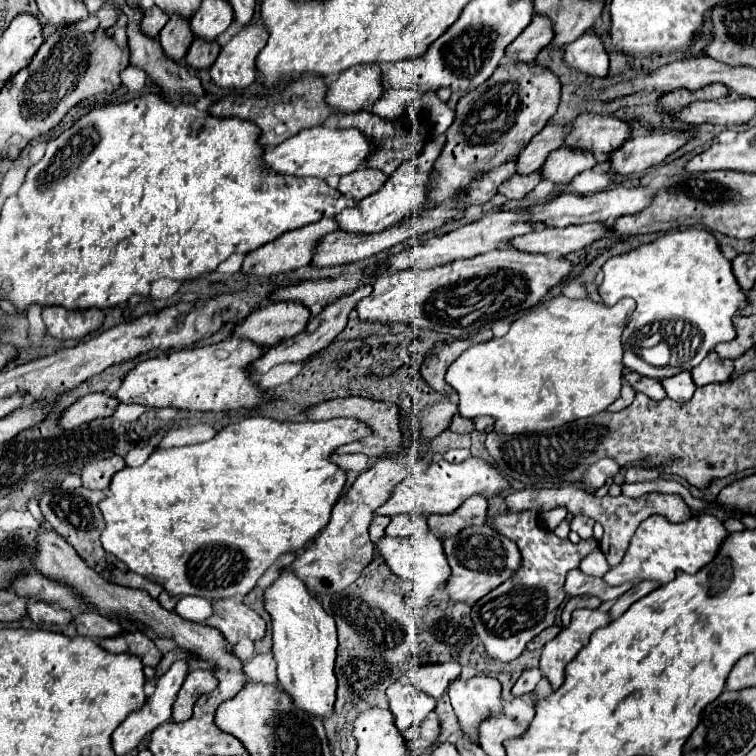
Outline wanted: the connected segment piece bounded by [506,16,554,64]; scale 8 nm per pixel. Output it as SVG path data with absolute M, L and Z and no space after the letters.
M534 16L532 22L520 32L520 36L506 48L506 54L516 54L514 60L522 64L534 62L538 52L550 44L552 36L554 32L550 20Z

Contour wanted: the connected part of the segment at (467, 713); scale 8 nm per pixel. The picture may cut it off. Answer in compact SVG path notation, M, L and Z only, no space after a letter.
M474 676L470 680L458 678L450 684L448 696L452 708L458 716L462 732L472 742L478 742L482 722L504 714L500 692L500 682L490 676Z

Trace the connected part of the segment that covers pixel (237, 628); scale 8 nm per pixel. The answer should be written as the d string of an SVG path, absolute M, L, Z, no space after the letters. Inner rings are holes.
M232 598L216 600L216 612L210 618L210 626L218 628L230 646L236 644L238 634L246 634L250 640L260 640L266 632L264 620L246 604L238 604Z

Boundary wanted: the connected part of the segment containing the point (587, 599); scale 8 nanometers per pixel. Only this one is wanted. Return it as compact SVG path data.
M574 596L574 598L570 598L568 604L562 610L562 624L564 624L564 628L570 624L570 616L572 616L574 610L578 610L578 608L598 608L600 604L602 602L598 598L594 598L594 596Z

